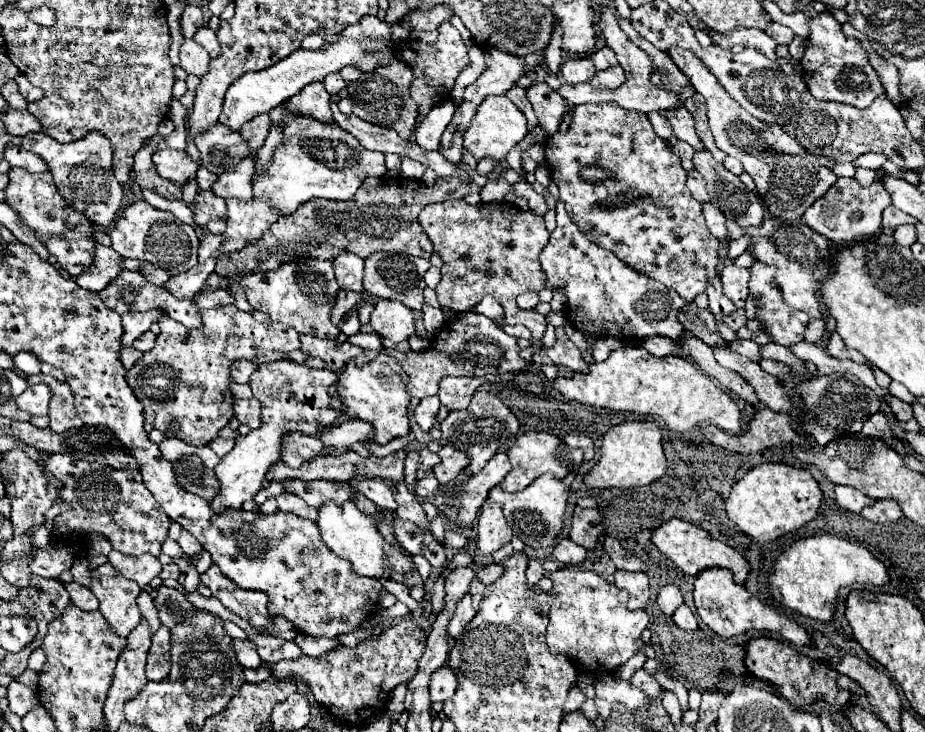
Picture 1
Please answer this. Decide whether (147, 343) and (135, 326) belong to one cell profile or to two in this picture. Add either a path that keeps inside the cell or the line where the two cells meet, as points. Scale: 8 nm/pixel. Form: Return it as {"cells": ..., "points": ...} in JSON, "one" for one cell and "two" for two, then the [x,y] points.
{"cells":"two","points":[[131,346],[131,344],[136,339],[138,339],[140,335],[143,335],[146,331],[150,330]]}

